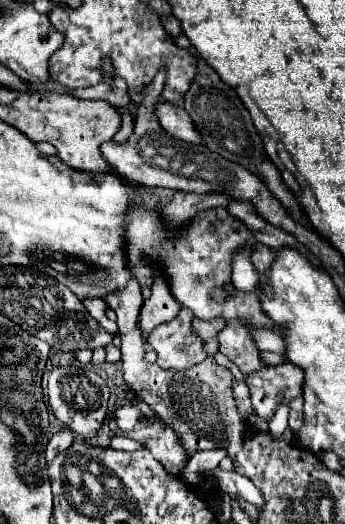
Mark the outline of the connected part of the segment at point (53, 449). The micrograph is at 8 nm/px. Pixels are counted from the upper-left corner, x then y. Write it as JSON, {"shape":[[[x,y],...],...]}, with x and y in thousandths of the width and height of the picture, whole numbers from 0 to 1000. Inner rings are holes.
{"shape":[[[180,819],[180,823],[157,826],[157,830],[145,834],[139,849],[133,849],[133,880],[139,880],[139,884],[151,884],[151,880],[157,880],[157,872],[162,872],[168,865],[191,861],[191,857],[203,853],[203,845],[209,845],[209,842],[214,842],[214,830],[209,830],[209,823],[203,823],[203,819]]]}

